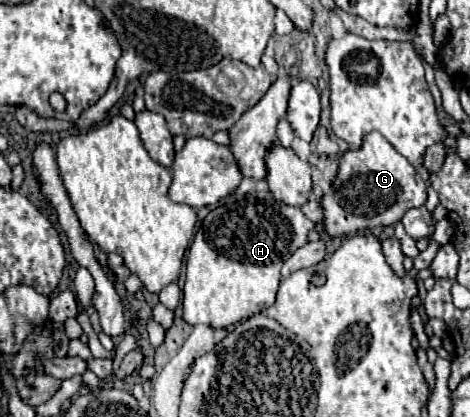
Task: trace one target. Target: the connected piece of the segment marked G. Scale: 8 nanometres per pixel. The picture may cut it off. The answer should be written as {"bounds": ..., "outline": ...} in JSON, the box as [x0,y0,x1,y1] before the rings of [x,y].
{"bounds":[322,133,426,235],"outline":[[[380,133],[364,137],[360,149],[350,149],[340,157],[340,171],[334,187],[322,197],[324,231],[328,235],[350,235],[378,225],[386,227],[402,219],[412,207],[426,203],[426,183],[418,171]]]}

